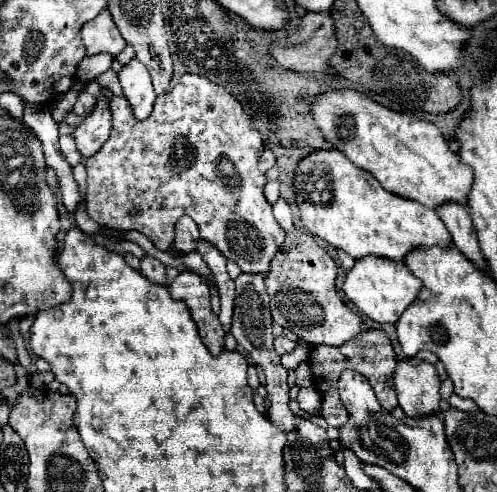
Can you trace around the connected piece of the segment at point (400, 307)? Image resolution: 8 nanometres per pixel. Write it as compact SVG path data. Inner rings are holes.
M366 255L346 271L342 291L350 303L354 303L364 315L378 323L396 323L402 311L418 297L422 281L404 265L394 259L382 259L376 255Z

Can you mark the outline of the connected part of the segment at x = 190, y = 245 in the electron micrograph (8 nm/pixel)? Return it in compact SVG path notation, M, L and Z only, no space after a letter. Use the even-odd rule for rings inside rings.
M188 215L180 217L178 223L176 223L174 247L178 251L188 253L188 251L194 251L196 249L196 241L198 241L198 227L196 227L196 223Z

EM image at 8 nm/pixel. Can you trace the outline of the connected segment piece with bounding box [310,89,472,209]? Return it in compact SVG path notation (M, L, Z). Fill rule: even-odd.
M354 89L314 95L310 113L332 147L340 149L346 159L374 175L386 191L414 199L430 209L446 201L466 203L472 185L472 171L456 159L436 125L392 111Z

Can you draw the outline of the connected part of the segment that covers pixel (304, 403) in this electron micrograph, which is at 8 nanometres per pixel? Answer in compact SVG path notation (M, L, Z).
M300 387L300 393L298 393L296 401L298 401L300 409L306 411L306 413L322 411L322 399L320 399L316 387Z

